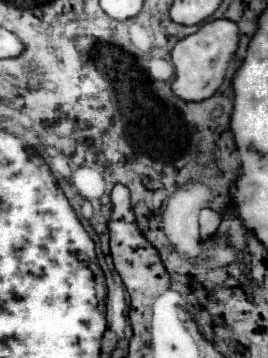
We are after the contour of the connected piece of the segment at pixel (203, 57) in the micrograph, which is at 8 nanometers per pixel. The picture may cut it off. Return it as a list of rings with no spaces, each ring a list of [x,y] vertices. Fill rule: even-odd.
[[[230,19],[208,21],[206,25],[200,27],[198,33],[178,41],[170,53],[176,67],[176,79],[172,83],[174,93],[184,101],[204,101],[212,97],[224,81],[228,61],[236,53],[238,41],[240,41],[240,29]]]

